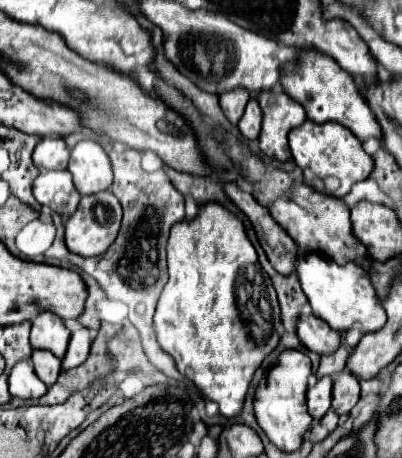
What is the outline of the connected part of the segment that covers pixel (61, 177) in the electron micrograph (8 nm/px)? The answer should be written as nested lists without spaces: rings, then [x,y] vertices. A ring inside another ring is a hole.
[[[67,170],[41,172],[33,182],[33,196],[39,204],[49,206],[53,212],[61,216],[71,216],[81,198]]]

